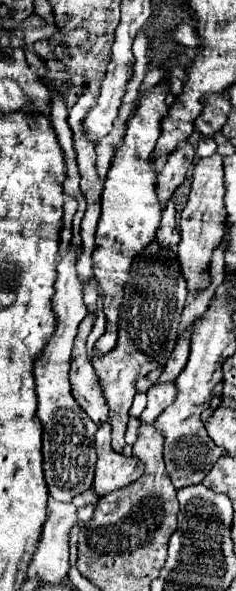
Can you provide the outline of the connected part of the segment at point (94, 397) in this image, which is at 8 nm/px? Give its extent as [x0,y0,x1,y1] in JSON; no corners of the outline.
[70,315,108,423]

